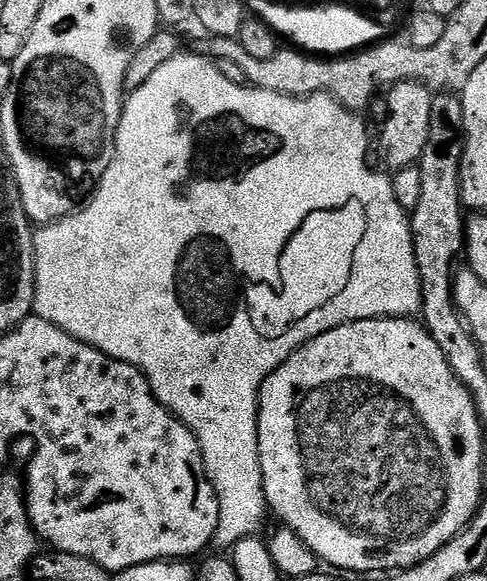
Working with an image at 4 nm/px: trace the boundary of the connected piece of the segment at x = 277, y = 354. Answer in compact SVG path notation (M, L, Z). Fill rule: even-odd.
M189 52L178 54L172 60L168 60L168 64L163 64L142 87L129 91L122 108L122 119L116 136L114 159L108 168L108 172L104 172L102 181L98 183L96 193L70 217L61 218L59 222L43 225L34 235L34 263L36 264L34 314L52 324L56 324L56 328L68 332L68 336L72 336L108 356L120 360L124 364L132 364L146 377L160 405L165 406L175 418L179 418L194 433L202 449L206 475L216 492L220 504L220 520L214 533L213 545L215 547L227 546L227 548L233 548L238 541L257 535L260 531L258 529L266 522L266 514L268 515L266 497L264 496L264 476L260 468L260 452L258 451L258 397L262 391L262 385L269 380L270 373L276 368L280 368L280 364L284 364L284 360L288 360L288 356L292 356L292 352L296 352L301 346L308 344L308 340L312 340L332 328L340 328L344 324L356 320L369 322L371 320L389 320L392 318L414 318L422 308L422 281L420 280L420 272L416 268L416 252L414 251L414 241L410 231L410 214L404 208L400 208L400 200L396 200L396 192L392 192L391 179L387 175L385 178L384 175L370 170L369 164L366 163L366 153L370 150L370 142L366 139L365 124L358 119L361 117L347 106L339 104L336 99L331 98L328 94L312 94L308 98L293 98L287 94L268 92L251 85L232 84L232 80L220 76L217 65L209 57L206 58L201 58L198 54L189 54Z

